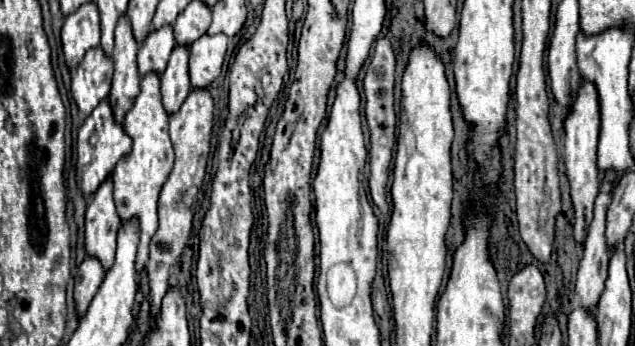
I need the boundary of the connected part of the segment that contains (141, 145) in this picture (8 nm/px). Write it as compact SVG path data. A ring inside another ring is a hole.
M149 72L141 78L141 92L135 96L131 110L125 114L123 126L125 132L133 138L133 148L127 156L123 156L115 170L113 170L113 184L115 184L115 202L117 212L121 218L131 218L137 214L141 222L141 244L137 254L137 272L145 268L145 262L149 258L149 242L151 236L157 230L157 198L161 192L161 186L165 178L169 176L169 170L173 168L173 146L169 140L169 116L161 102L159 92L159 76L155 72Z

